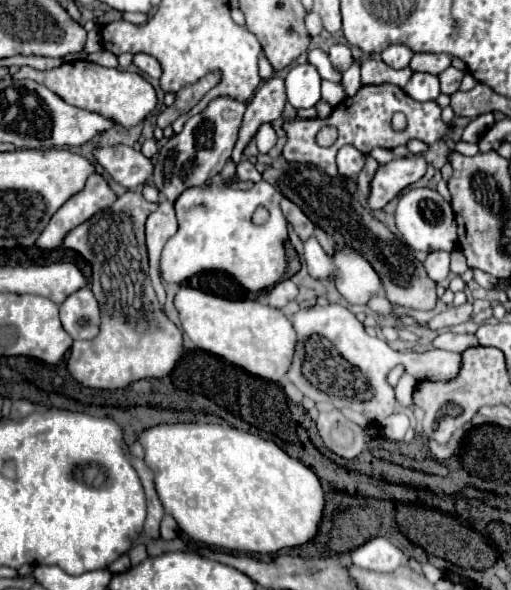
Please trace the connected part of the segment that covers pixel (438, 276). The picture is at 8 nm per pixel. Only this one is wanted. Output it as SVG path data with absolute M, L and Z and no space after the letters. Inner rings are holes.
M431 252L423 266L431 280L441 282L449 274L449 252Z

